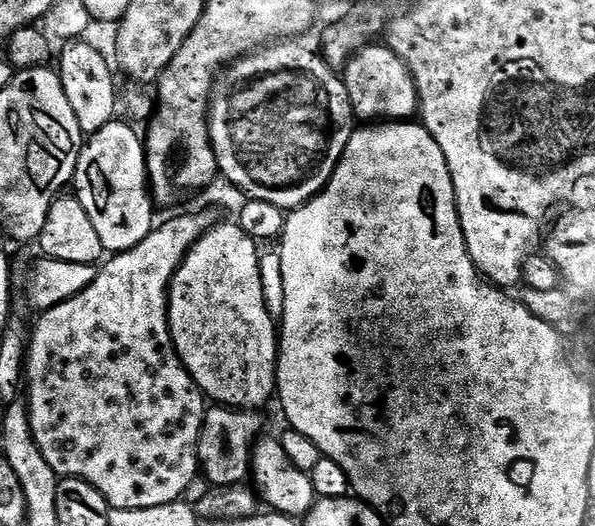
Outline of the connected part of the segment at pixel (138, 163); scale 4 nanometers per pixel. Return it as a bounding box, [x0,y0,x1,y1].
[72,122,156,253]

